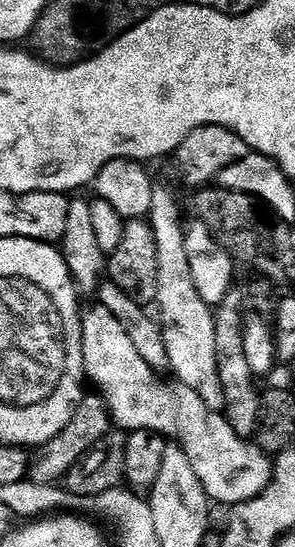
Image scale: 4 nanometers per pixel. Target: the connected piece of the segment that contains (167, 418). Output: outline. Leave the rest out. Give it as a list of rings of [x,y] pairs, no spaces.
[[[100,302],[94,303],[94,308],[84,309],[81,318],[81,337],[83,338],[83,362],[86,377],[94,384],[96,391],[105,400],[109,408],[112,423],[126,433],[147,430],[157,432],[170,441],[176,442],[187,454],[191,462],[191,470],[195,470],[199,482],[203,482],[203,490],[209,495],[210,501],[226,506],[242,504],[253,500],[269,484],[273,477],[273,460],[266,456],[256,443],[235,434],[235,430],[218,409],[207,406],[195,390],[174,382],[172,379],[160,380],[158,369],[152,368],[143,360],[139,350],[135,350],[131,342],[131,334],[123,330],[123,322],[111,314]]]

